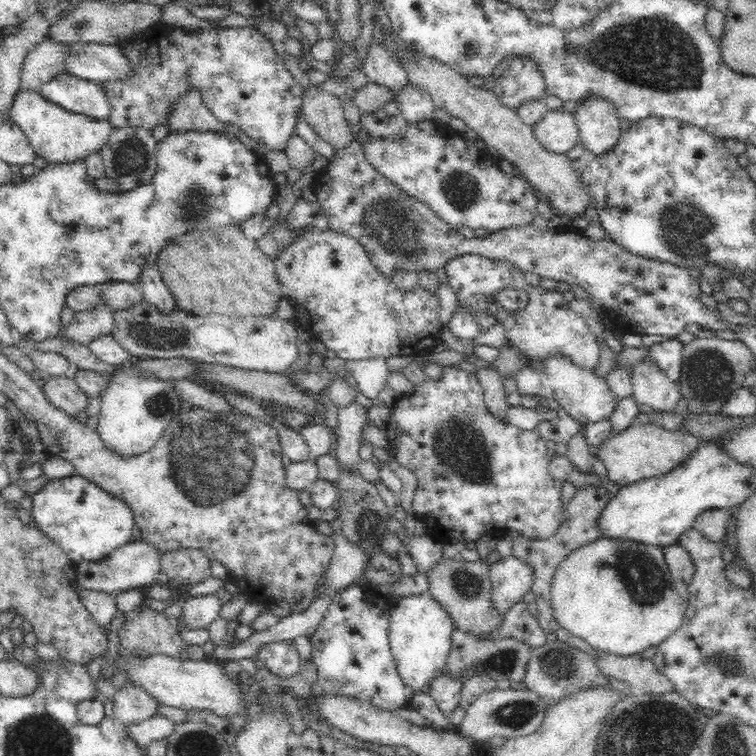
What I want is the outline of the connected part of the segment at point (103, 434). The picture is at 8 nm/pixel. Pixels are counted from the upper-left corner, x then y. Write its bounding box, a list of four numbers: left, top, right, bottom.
[95,365,180,460]

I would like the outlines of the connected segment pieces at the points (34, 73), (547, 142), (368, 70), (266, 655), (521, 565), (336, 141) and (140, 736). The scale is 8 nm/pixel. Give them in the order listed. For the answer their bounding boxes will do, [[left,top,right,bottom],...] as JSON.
[[19,39,63,92],[533,110,579,154],[363,43,410,105],[256,639,302,678],[489,556,534,611],[302,86,354,150],[125,715,174,753]]

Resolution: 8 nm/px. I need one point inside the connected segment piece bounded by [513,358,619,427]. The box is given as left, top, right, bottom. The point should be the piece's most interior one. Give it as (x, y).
(578, 392)

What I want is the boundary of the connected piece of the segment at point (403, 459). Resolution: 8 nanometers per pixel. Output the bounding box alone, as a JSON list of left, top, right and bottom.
[384,366,565,541]

